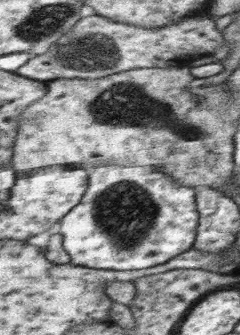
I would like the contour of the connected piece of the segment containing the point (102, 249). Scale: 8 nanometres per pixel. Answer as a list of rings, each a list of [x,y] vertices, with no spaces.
[[[104,164],[101,167],[90,169],[88,174],[88,189],[84,193],[85,199],[81,198],[81,207],[77,207],[77,211],[73,211],[73,215],[69,215],[69,219],[61,218],[60,234],[64,236],[65,251],[71,256],[70,263],[96,270],[131,271],[131,269],[147,269],[147,267],[155,267],[155,265],[167,263],[173,257],[177,257],[177,255],[181,255],[181,253],[192,249],[193,245],[195,245],[200,225],[199,208],[196,205],[196,192],[197,188],[181,185],[172,175],[161,173],[157,165],[123,166]]]

